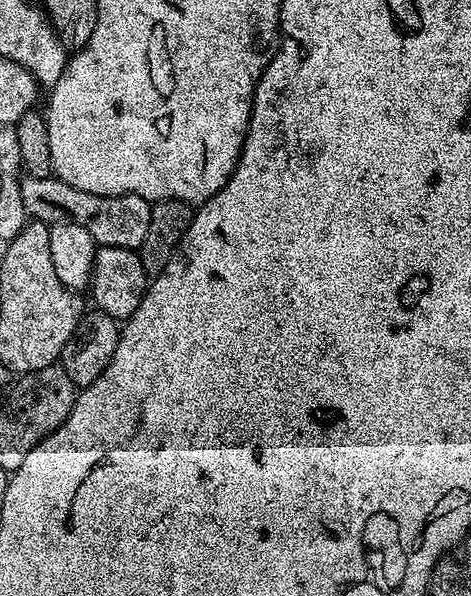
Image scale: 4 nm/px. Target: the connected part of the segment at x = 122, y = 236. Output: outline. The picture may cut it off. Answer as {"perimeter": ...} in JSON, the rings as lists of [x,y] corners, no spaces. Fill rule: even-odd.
{"perimeter":[[[54,174],[45,178],[24,175],[20,182],[20,190],[28,217],[41,220],[48,226],[56,222],[85,226],[85,230],[89,230],[89,234],[99,246],[121,246],[137,250],[145,242],[152,201],[143,196],[89,194],[77,186],[69,186],[69,182],[58,180]]]}

